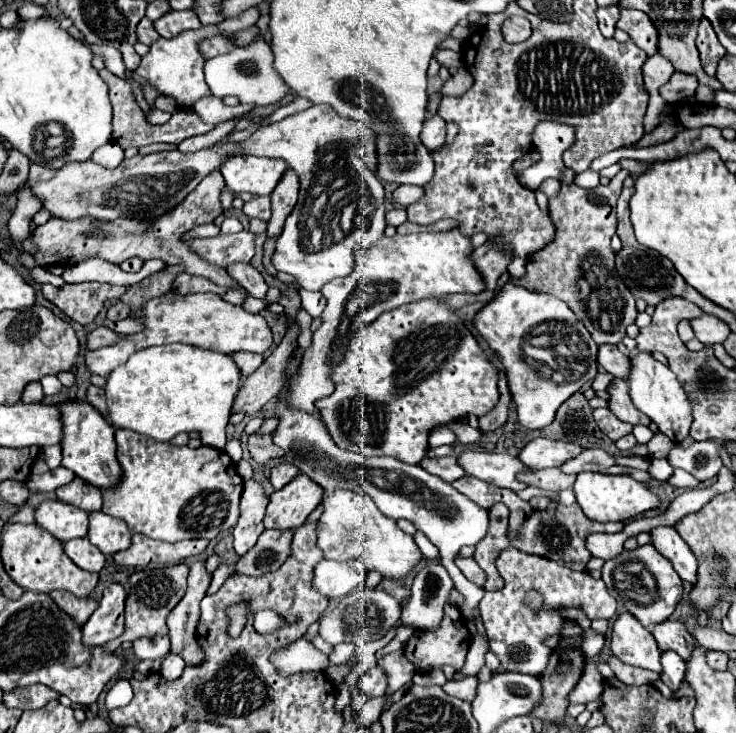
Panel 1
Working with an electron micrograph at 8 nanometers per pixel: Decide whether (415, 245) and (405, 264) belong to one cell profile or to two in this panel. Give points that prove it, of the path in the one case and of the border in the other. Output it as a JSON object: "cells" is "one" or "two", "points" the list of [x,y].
{"cells":"one","points":[[412,255]]}

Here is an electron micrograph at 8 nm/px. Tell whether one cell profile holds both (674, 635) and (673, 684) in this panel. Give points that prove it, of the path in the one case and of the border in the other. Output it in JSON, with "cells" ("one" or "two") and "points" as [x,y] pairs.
{"cells":"two","points":[[662,652],[674,651],[677,655],[679,655],[681,659],[684,659],[686,662]]}

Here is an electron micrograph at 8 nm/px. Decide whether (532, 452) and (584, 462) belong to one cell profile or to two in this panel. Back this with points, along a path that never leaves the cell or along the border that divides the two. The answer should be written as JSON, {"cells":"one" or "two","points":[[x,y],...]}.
{"cells":"two","points":[[561,468],[568,460],[574,459],[575,457],[577,457],[577,455],[580,455],[584,450]]}

